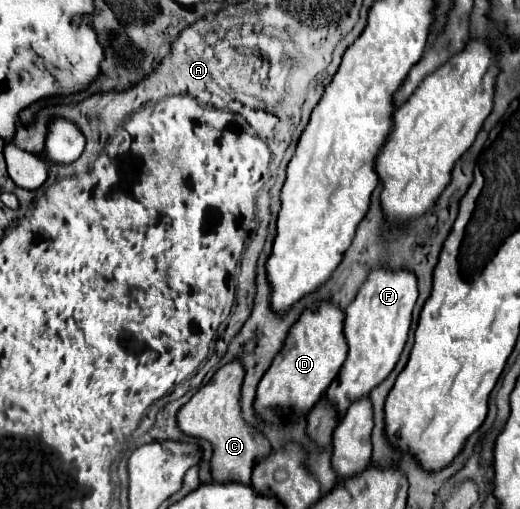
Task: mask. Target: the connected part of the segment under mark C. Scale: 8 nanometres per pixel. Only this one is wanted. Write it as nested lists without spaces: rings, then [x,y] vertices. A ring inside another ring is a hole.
[[[232,360],[224,364],[212,380],[202,386],[188,404],[184,404],[178,412],[178,426],[188,436],[204,438],[212,442],[214,456],[212,456],[212,476],[216,482],[242,482],[250,484],[250,474],[258,458],[272,452],[268,438],[256,432],[244,418],[240,408],[240,388],[242,388],[242,362]]]

